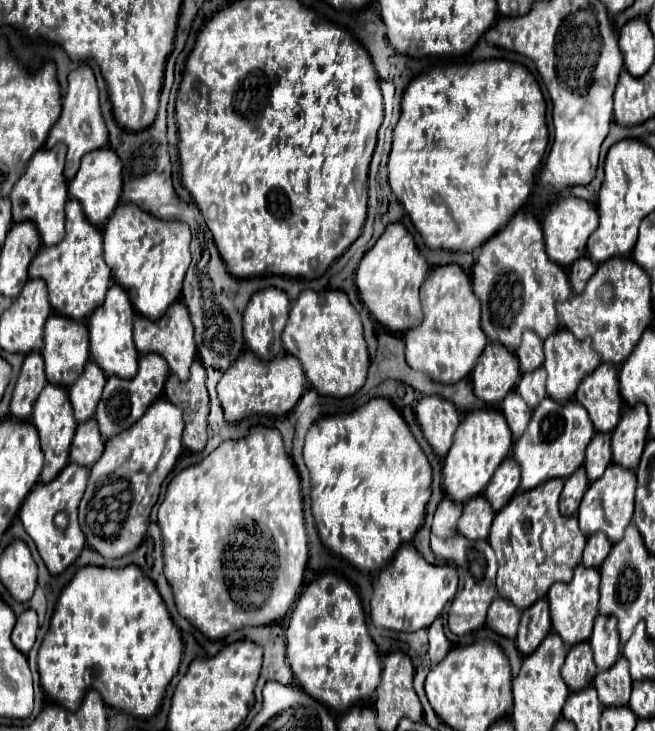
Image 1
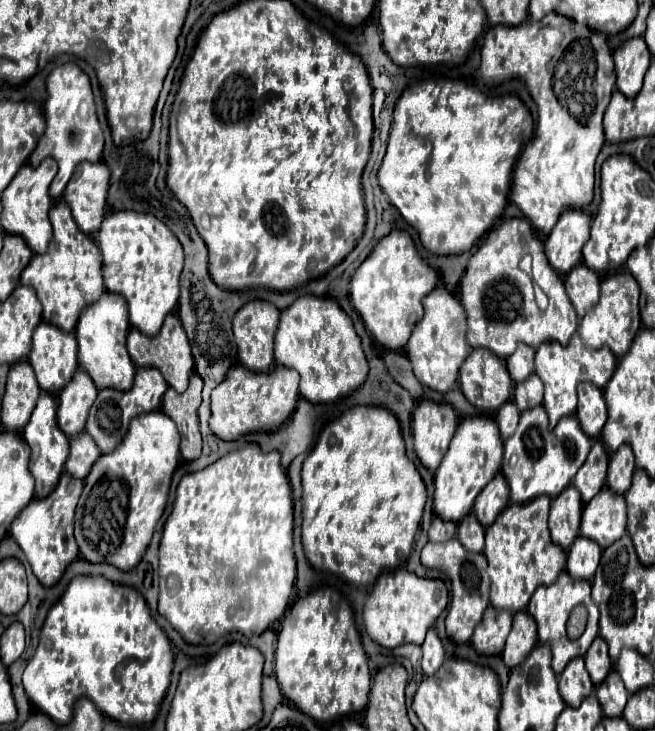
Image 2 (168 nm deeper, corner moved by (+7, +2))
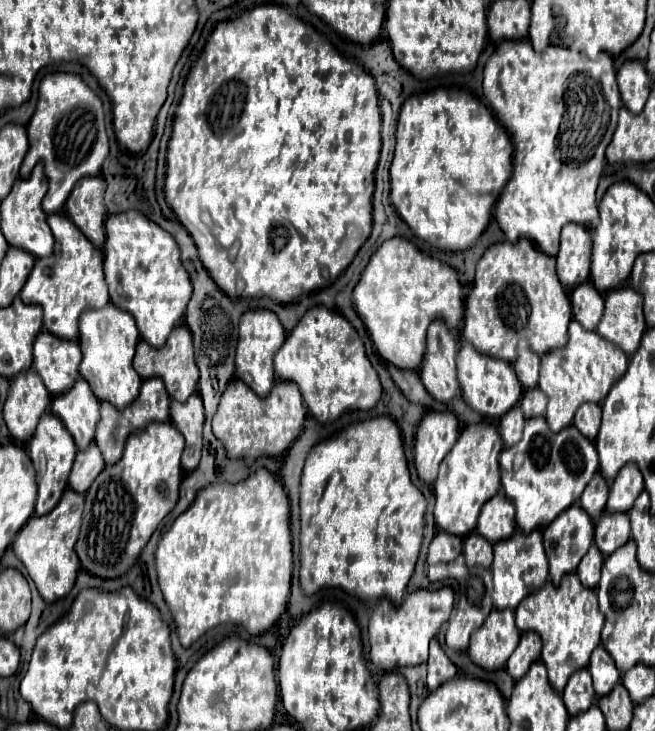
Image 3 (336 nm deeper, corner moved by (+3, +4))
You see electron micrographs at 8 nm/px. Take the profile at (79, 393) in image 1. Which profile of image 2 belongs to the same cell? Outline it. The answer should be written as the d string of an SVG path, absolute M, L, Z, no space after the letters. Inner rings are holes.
M78 369L70 385L66 385L66 389L62 389L58 397L56 419L58 419L60 429L66 433L66 437L72 439L84 431L88 411L94 405L96 395L98 395L98 389L94 381L90 381L86 371Z

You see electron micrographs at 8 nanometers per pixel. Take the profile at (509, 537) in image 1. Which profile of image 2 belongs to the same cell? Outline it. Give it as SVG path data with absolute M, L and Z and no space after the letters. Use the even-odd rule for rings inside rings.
M542 497L542 501L534 501L534 505L526 505L526 509L514 509L514 505L510 505L496 519L496 523L486 529L484 555L488 559L488 573L492 579L492 607L506 609L510 613L524 611L534 589L540 585L552 585L564 569L566 553L562 553L556 545L550 545L548 537L550 503L549 497Z

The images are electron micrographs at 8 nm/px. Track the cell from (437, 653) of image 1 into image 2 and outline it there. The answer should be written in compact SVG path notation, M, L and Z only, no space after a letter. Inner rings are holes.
M430 629L430 633L426 635L424 645L422 645L422 653L424 653L422 655L422 671L424 671L426 677L430 677L430 675L434 675L442 667L442 663L446 659L442 641L438 639L434 629Z

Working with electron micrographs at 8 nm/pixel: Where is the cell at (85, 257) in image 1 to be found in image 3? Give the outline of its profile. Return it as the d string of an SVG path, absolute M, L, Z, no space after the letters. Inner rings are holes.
M66 213L48 215L48 225L56 239L54 253L50 257L36 259L34 269L20 291L20 297L26 303L42 305L46 331L52 331L60 339L76 341L80 313L86 309L100 309L110 301L106 291L106 277L102 275L102 251L94 247L82 233L78 233Z

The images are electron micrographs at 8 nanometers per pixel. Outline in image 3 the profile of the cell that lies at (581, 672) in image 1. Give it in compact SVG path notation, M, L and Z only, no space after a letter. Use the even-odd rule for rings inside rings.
M586 669L576 671L568 679L566 689L562 691L562 699L564 699L570 715L576 715L578 711L586 711L596 699L594 687L590 683L590 671L586 671Z

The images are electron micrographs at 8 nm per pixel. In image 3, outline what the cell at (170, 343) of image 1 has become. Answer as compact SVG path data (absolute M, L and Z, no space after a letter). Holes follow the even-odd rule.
M176 325L172 329L166 345L162 345L160 349L150 347L146 341L140 341L138 347L136 347L136 355L134 355L134 369L138 371L138 375L142 379L148 379L148 377L164 379L170 397L184 403L198 387L198 367L196 367L196 361L194 361L190 329L186 325Z

